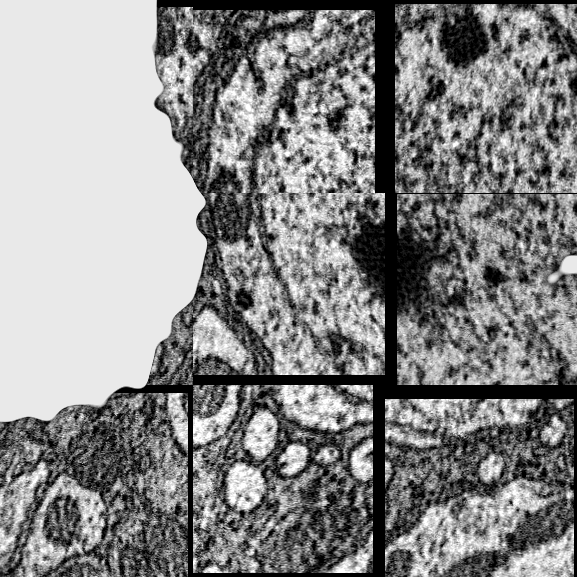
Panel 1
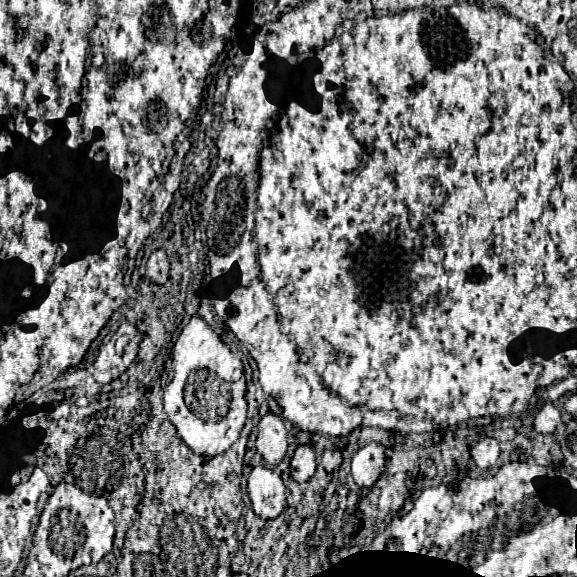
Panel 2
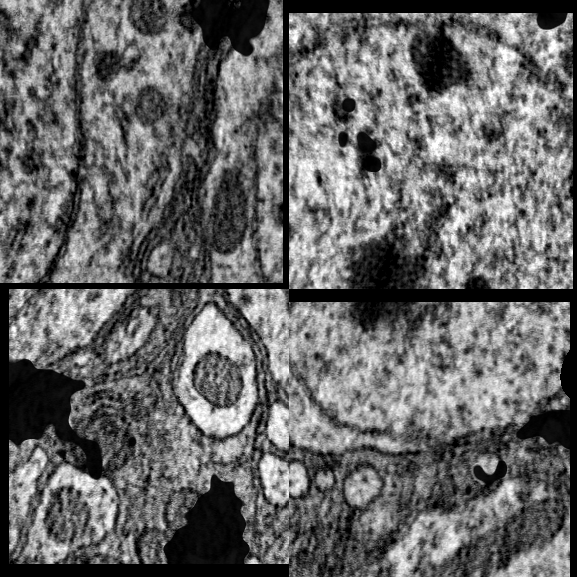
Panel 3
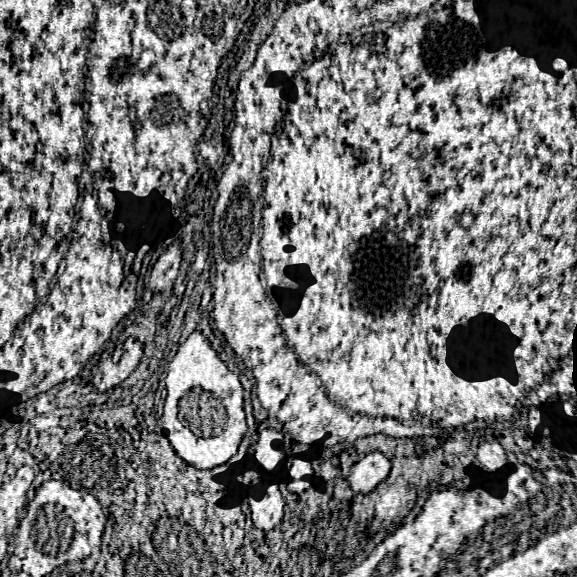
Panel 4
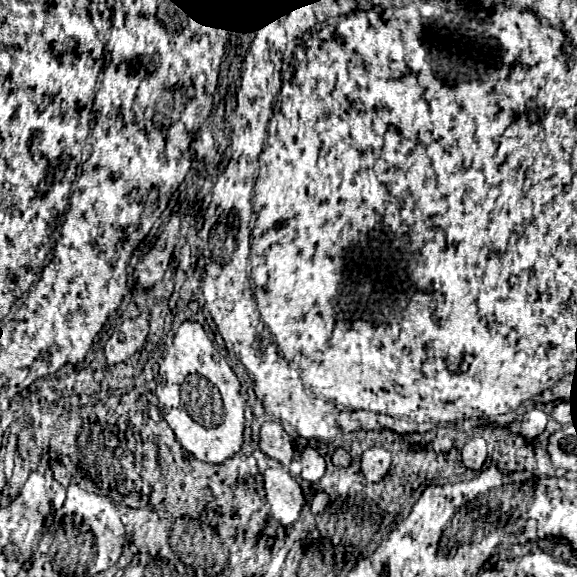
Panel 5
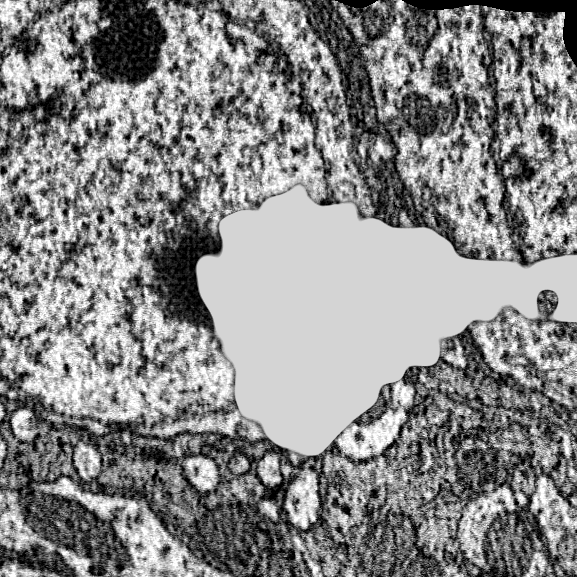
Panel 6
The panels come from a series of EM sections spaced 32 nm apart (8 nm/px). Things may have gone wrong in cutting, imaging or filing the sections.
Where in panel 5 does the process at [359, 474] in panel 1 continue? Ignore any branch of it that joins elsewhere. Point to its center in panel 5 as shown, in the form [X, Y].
[376, 463]

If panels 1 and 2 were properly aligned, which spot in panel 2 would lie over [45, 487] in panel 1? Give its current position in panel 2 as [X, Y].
[45, 497]

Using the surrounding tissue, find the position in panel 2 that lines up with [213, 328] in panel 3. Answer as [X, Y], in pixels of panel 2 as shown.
[201, 342]

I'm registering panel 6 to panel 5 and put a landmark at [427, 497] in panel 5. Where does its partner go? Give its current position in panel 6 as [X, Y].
[144, 509]

